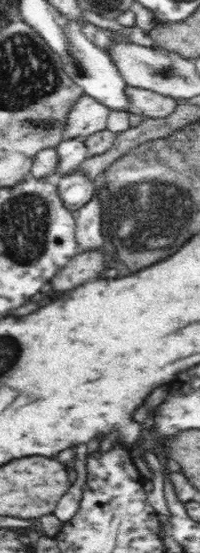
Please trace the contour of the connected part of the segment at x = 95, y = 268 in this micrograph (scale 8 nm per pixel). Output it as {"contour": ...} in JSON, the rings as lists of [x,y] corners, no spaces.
{"contour":[[[83,252],[76,254],[61,270],[57,271],[57,280],[53,280],[55,290],[71,290],[87,280],[99,276],[105,268],[105,260],[101,252]]]}

